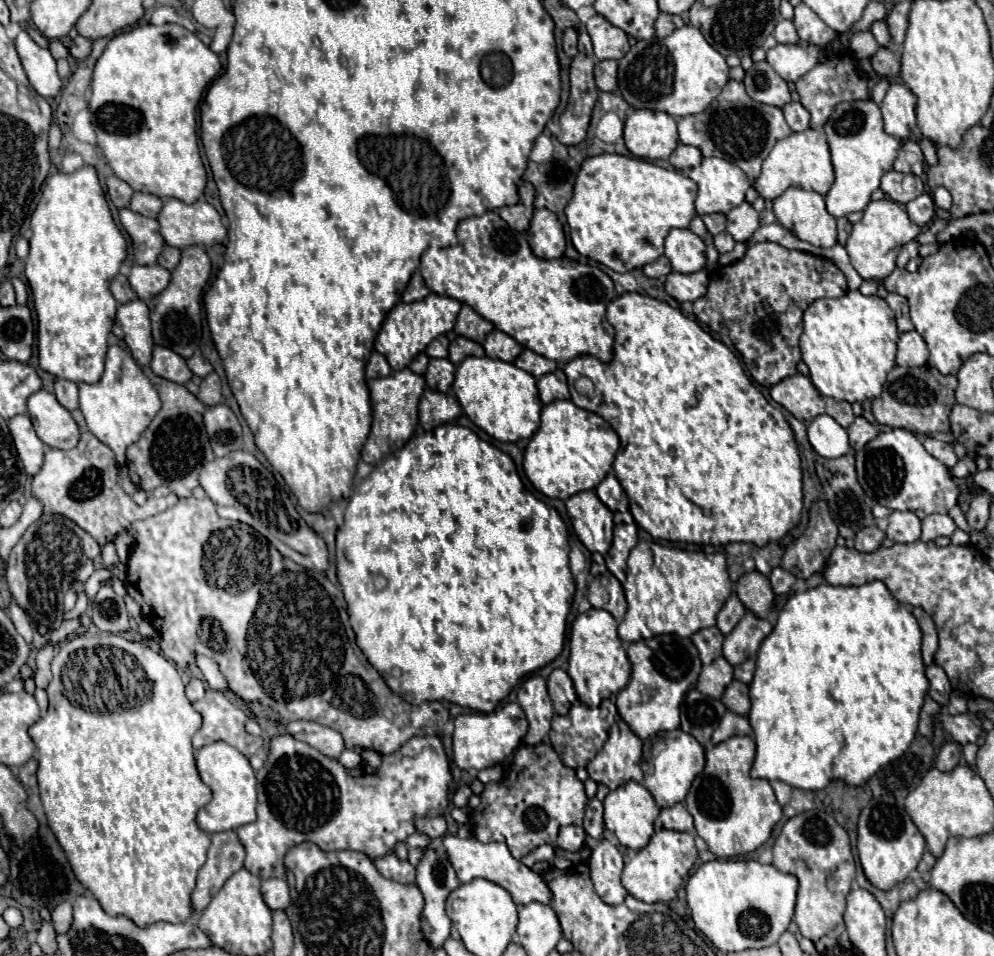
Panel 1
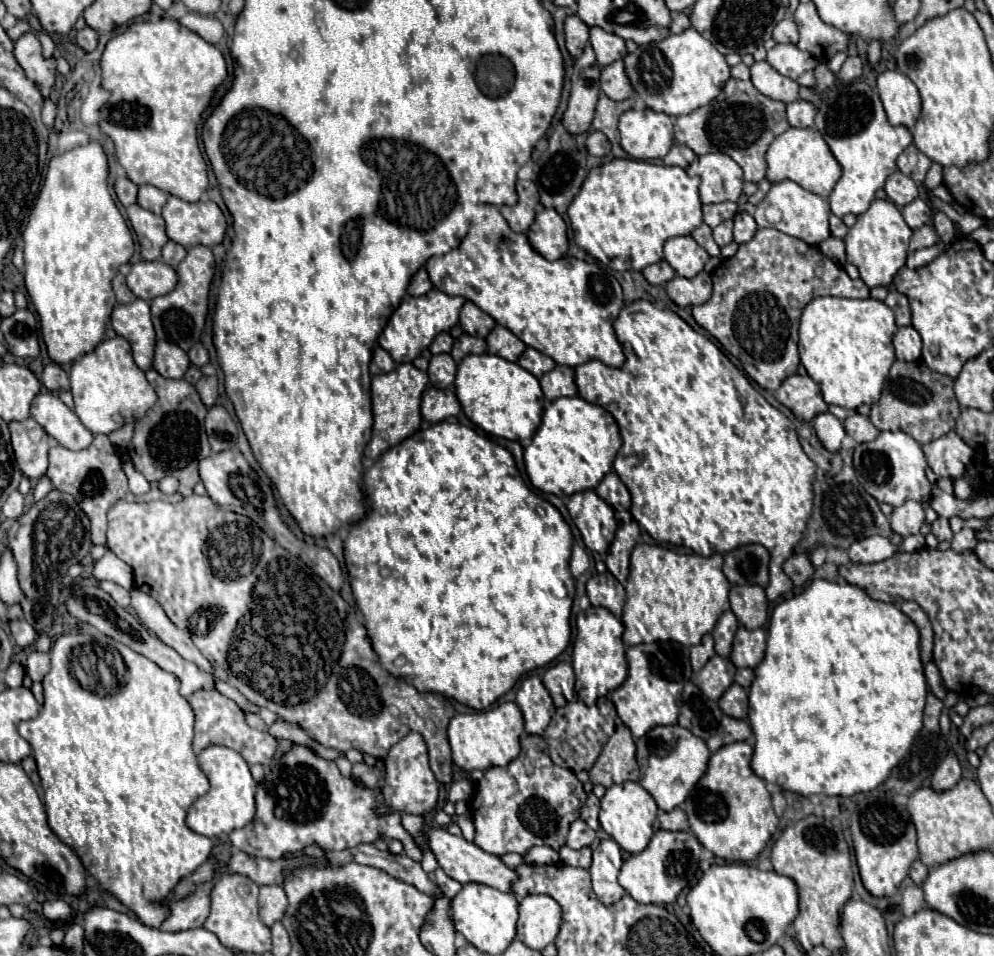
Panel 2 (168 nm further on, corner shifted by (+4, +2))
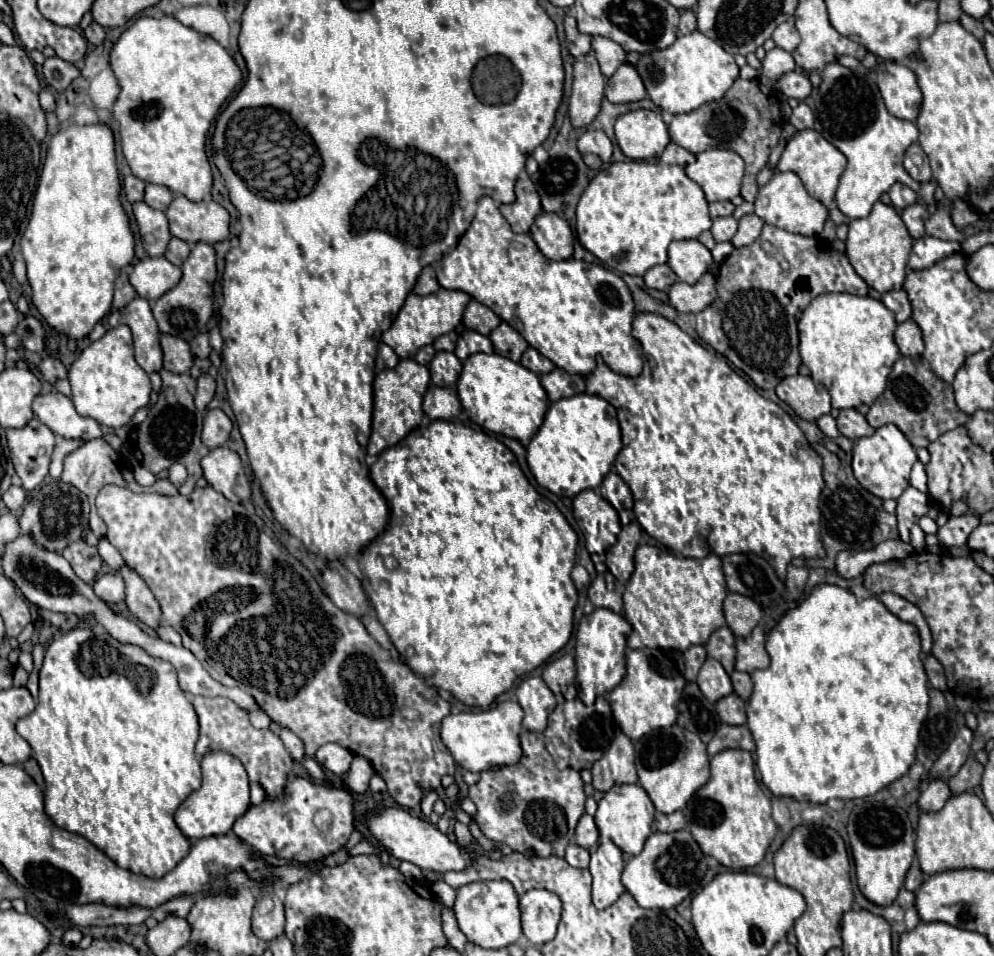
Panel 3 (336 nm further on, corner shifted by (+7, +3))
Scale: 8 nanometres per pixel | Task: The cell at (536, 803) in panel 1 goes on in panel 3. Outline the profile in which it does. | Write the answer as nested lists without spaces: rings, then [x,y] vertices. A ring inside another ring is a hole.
[[[523,730],[519,734],[519,738],[521,738],[523,756],[517,764],[485,770],[485,772],[481,772],[481,780],[477,784],[469,786],[469,798],[477,806],[477,814],[473,816],[473,820],[479,824],[485,838],[495,840],[495,842],[503,842],[503,844],[511,846],[515,852],[533,850],[535,856],[539,856],[539,858],[547,858],[547,856],[563,858],[565,848],[573,840],[575,826],[577,826],[581,814],[585,812],[585,798],[587,796],[583,792],[583,780],[575,770],[559,770],[555,766],[553,758],[545,750],[545,742],[543,742],[541,732]]]

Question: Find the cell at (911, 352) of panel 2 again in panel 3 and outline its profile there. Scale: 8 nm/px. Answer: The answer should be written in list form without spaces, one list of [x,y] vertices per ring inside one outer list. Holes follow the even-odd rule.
[[[909,318],[901,324],[897,324],[895,330],[895,342],[899,346],[899,352],[903,356],[919,356],[923,352],[923,338],[919,326]]]

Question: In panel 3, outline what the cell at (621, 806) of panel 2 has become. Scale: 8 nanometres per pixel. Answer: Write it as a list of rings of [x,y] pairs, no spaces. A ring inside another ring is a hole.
[[[623,784],[623,786],[613,786],[609,792],[605,792],[595,814],[595,824],[601,836],[613,840],[625,854],[635,856],[641,852],[647,836],[651,834],[653,816],[655,816],[655,806],[647,796],[647,792],[639,784]]]

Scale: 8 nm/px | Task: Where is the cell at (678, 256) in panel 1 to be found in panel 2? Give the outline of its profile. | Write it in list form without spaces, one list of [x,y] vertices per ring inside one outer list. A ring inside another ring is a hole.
[[[690,235],[670,237],[664,245],[664,259],[680,277],[694,277],[700,273],[708,257],[710,255]]]

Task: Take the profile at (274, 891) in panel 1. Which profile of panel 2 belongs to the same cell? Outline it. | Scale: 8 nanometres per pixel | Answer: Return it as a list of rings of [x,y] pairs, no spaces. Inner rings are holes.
[[[262,885],[260,887],[260,919],[272,927],[272,923],[280,921],[286,911],[286,893],[280,885]]]

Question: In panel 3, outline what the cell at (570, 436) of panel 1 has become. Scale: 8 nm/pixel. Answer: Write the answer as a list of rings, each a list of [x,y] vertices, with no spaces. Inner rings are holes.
[[[577,394],[549,406],[543,426],[527,446],[527,462],[539,486],[557,496],[573,498],[603,482],[621,448],[617,410],[601,396]]]

